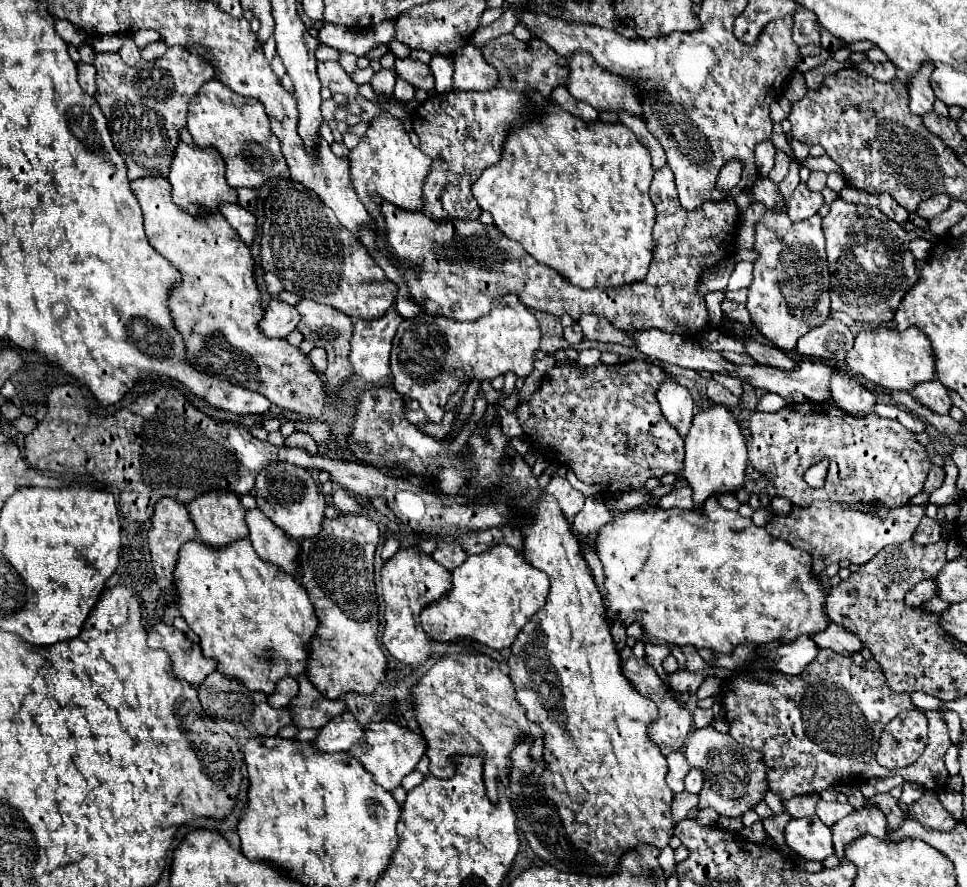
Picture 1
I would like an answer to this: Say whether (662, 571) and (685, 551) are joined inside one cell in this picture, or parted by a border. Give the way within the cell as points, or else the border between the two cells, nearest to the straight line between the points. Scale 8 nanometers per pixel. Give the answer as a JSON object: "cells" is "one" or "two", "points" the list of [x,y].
{"cells":"one","points":[[670,560]]}

